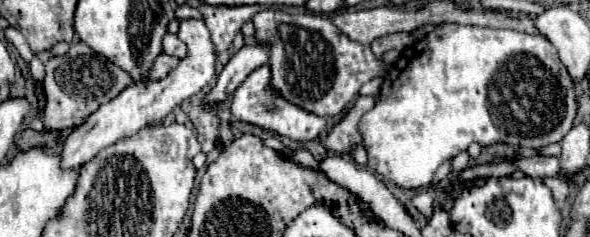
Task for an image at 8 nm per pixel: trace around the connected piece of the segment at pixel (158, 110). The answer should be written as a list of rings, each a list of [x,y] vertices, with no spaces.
[[[183,20],[177,36],[179,36],[179,40],[183,40],[187,44],[187,54],[183,58],[179,58],[179,64],[163,80],[131,84],[117,98],[113,98],[111,102],[103,104],[97,112],[93,112],[87,118],[87,122],[83,122],[79,128],[75,128],[67,136],[63,150],[61,150],[65,168],[79,168],[81,164],[93,160],[99,150],[103,150],[127,136],[133,136],[135,132],[139,132],[151,124],[161,122],[175,106],[179,106],[183,100],[197,94],[201,88],[205,88],[209,84],[209,80],[215,74],[217,52],[215,52],[215,44],[211,40],[211,34],[209,34],[205,22],[203,20]]]

